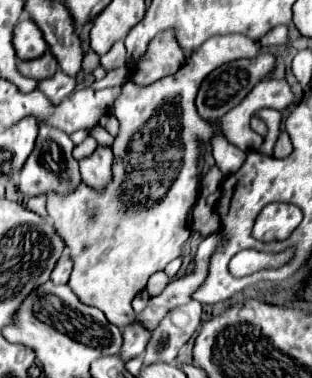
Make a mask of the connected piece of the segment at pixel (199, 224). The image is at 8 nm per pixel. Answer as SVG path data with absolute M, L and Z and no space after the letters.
M213 35L197 53L191 53L183 67L161 81L139 87L133 81L127 81L121 91L121 99L109 111L119 121L119 133L113 141L113 179L105 189L91 189L81 183L75 193L69 197L57 197L55 193L47 195L47 213L53 219L57 235L65 241L69 257L73 261L73 273L69 277L69 287L79 297L81 303L93 305L105 313L109 323L123 329L133 323L135 311L131 307L133 297L147 287L147 281L153 273L163 271L165 265L177 259L183 251L183 243L189 239L189 211L191 211L191 229L201 237L209 237L219 231L219 217L213 207L197 199L197 155L199 139L209 141L213 135L213 125L205 123L195 109L195 89L199 83L213 71L213 67L225 65L234 59L253 59L261 46L258 41L245 39L241 35Z

